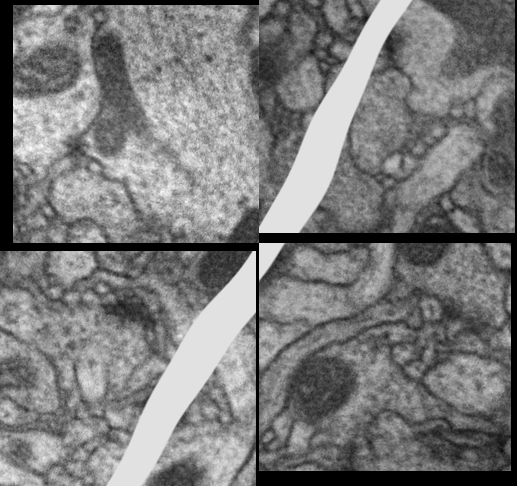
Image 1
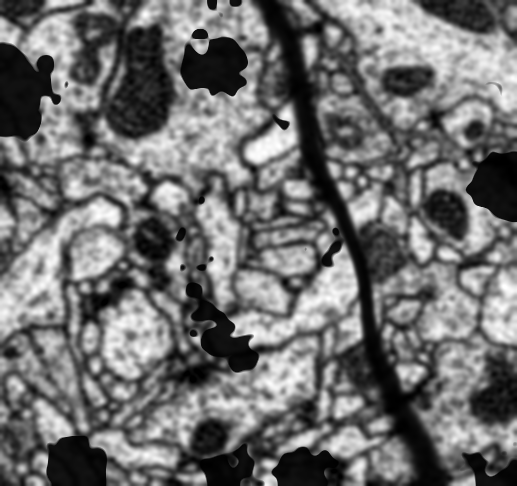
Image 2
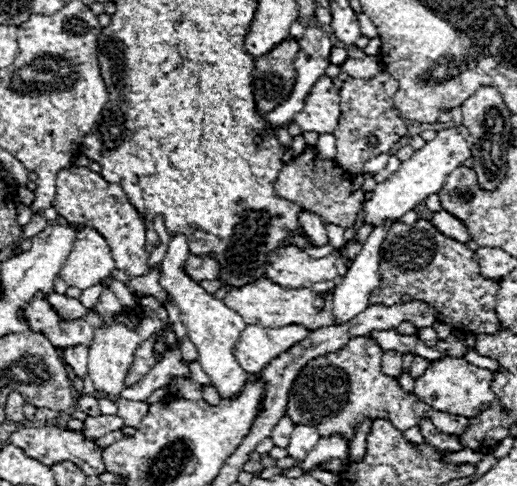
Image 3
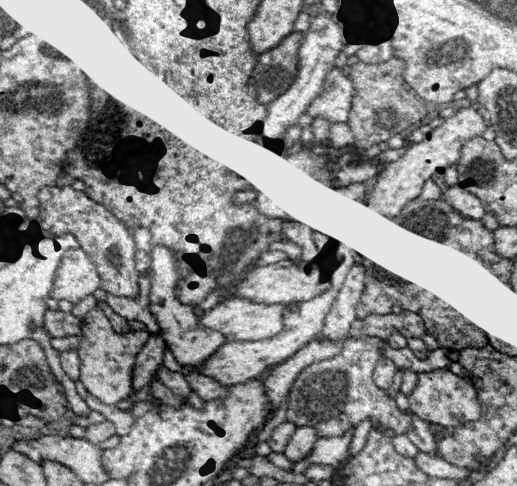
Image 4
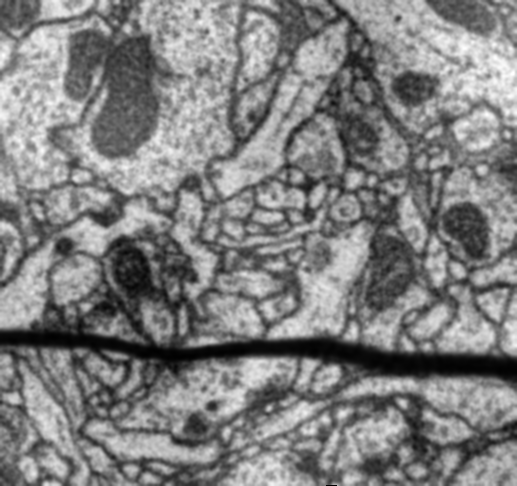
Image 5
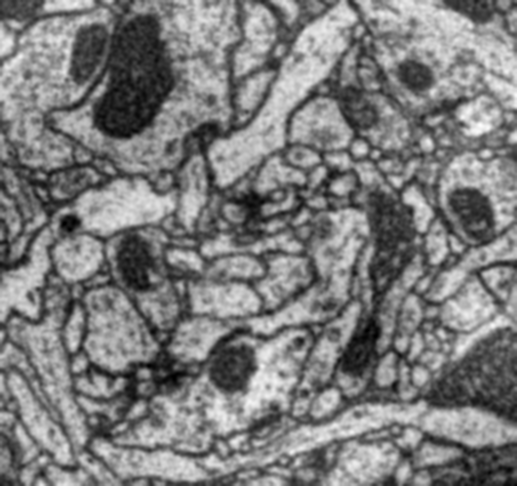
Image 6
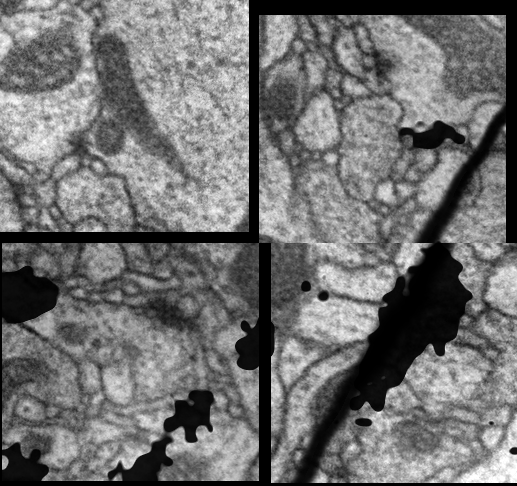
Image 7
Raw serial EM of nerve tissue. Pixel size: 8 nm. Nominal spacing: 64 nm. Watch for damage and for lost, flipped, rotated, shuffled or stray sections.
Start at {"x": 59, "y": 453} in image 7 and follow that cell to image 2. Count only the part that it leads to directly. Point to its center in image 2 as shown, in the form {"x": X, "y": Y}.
{"x": 110, "y": 443}

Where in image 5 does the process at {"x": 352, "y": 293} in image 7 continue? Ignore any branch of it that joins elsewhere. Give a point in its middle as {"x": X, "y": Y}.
{"x": 257, "y": 284}

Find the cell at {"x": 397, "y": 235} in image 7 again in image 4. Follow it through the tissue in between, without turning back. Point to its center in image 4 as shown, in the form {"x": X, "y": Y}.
{"x": 344, "y": 313}

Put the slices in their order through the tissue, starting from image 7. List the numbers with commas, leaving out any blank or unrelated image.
7, 1, 3, 4, 2, 5, 6

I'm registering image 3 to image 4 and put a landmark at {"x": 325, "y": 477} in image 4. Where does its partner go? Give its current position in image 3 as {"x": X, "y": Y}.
{"x": 330, "y": 470}

